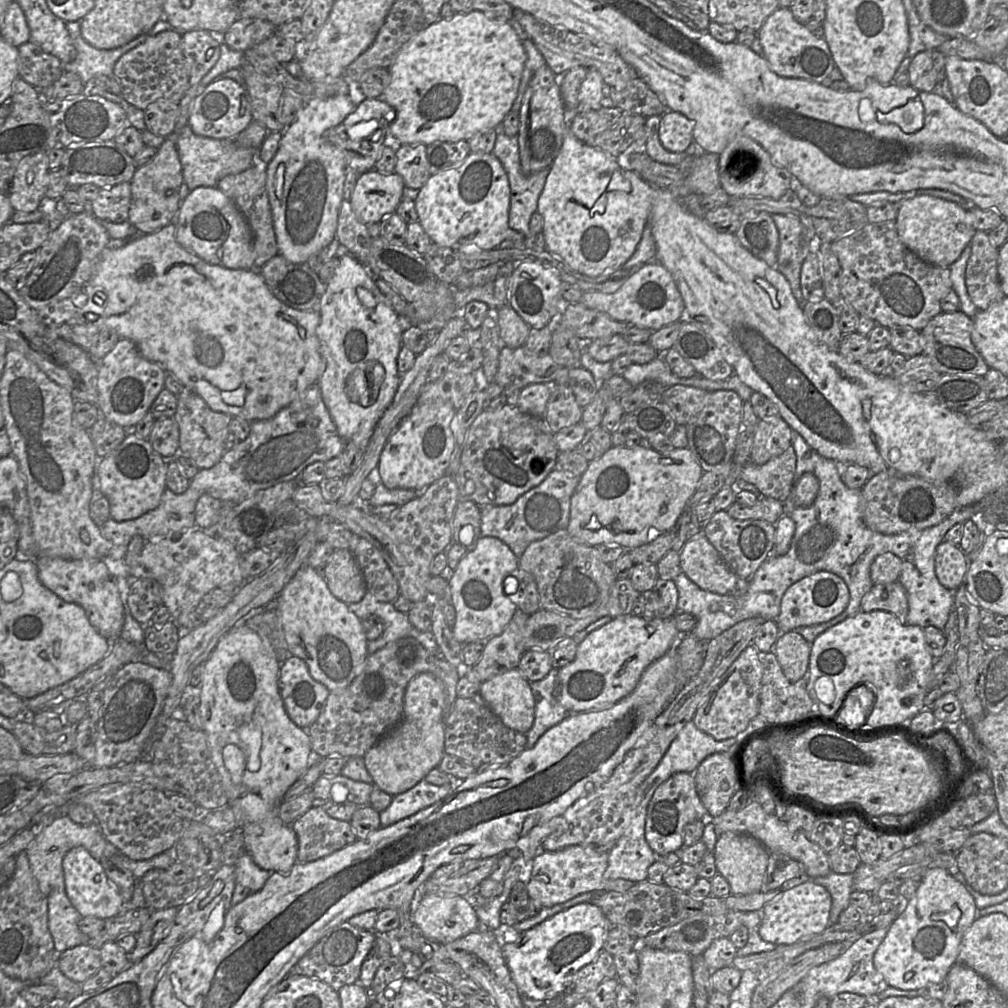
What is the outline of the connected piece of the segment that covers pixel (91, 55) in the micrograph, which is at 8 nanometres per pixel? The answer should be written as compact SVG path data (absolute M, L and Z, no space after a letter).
M68 21L65 24L77 53L72 62L64 65L65 71L76 73L84 84L93 80L96 76L114 76L114 66L118 59L143 43L149 36L148 34L140 35L129 43L115 49L98 49L83 38L79 21Z

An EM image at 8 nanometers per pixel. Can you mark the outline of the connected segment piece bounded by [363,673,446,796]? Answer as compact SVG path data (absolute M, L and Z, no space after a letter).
M421 673L410 680L404 693L403 714L400 722L363 756L366 769L373 778L375 787L395 796L414 787L432 769L438 767L445 754L445 701L444 687L432 674Z

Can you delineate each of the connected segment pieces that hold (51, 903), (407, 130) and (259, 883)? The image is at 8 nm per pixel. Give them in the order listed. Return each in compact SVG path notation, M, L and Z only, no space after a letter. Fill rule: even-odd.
M58 812L57 817L43 827L26 849L31 871L40 891L45 896L48 909L48 928L52 935L56 951L63 951L77 945L88 944L89 937L78 926L80 913L72 905L65 890L62 861L65 854L74 847L84 847L97 860L110 858L113 862L129 869L136 879L141 879L152 869L167 869L176 862L173 848L146 860L132 860L121 854L118 849L109 843L103 836L97 823L80 825L73 822L64 813Z
M472 11L466 14L454 13L454 15L449 19L439 19L431 25L425 26L402 47L393 64L388 68L390 73L390 82L384 90L381 98L396 111L396 118L390 126L390 140L395 145L423 143L426 146L434 142L468 141L478 134L501 126L501 123L511 111L512 105L517 97L525 62L526 52L523 44L511 25L508 22L499 22L489 18L480 11Z
M242 853L235 860L236 880L231 898L234 906L248 896L258 892L267 882L273 872L265 870L256 864L249 853Z

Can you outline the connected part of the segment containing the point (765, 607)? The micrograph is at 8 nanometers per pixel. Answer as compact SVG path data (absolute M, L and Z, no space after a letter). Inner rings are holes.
M792 430L791 444L796 453L795 481L804 473L811 472L819 481L819 490L809 507L792 506L790 497L783 503L784 515L788 514L795 523L795 532L789 550L780 556L769 556L749 579L747 591L738 597L703 590L681 572L673 580L678 592L677 613L690 613L696 618L697 623L691 633L700 640L710 641L748 618L776 620L780 612L781 599L792 584L817 571L832 572L847 584L850 600L845 610L830 621L793 630L811 644L818 635L861 610L862 598L873 585L870 577L871 564L879 554L887 551L901 559L899 581L908 597L906 622L922 628L935 626L943 630L949 613L954 609L954 591L944 587L936 576L936 548L945 540L945 535L952 526L971 519L978 512L983 512L995 502L996 498L986 496L975 504L960 507L940 523L930 527L883 534L870 529L863 519L861 489L850 489L842 482L842 466L846 465L818 454L794 430Z

